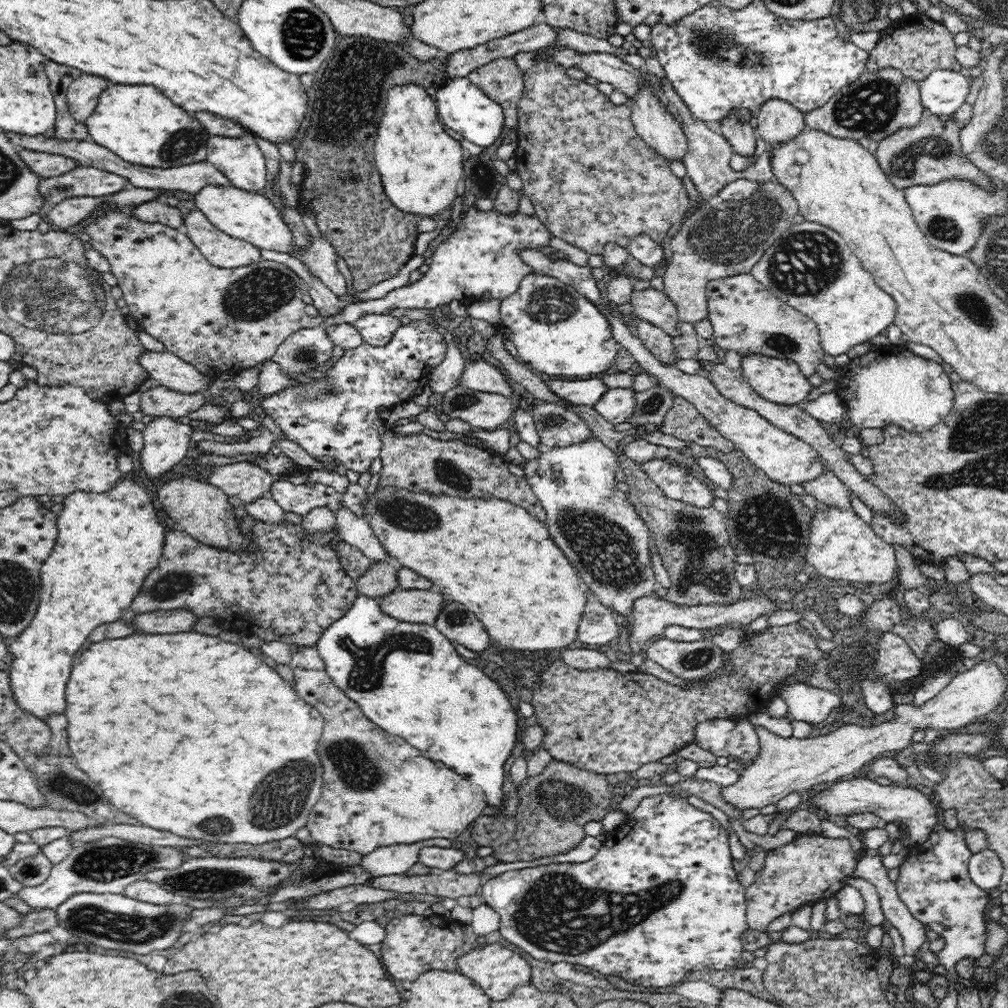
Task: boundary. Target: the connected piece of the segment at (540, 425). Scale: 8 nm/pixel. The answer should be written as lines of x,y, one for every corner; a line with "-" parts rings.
545,401
532,411
540,443
548,448
566,448
595,440
594,431
580,418
556,402

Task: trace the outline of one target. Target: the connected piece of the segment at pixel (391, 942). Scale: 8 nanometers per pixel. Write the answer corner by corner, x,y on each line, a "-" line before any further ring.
427,913
404,915
388,921
381,942
381,959
386,972
396,980
413,982
424,972
458,970
457,958
464,955
464,925
452,918

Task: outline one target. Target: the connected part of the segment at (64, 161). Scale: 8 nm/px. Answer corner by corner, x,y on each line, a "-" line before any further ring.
17,148
17,153
24,164
40,179
62,176
61,174
74,169
75,160
62,154
20,148

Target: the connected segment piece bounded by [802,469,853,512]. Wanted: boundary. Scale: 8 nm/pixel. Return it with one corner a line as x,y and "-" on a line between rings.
826,469
822,476
818,476
812,482
806,482
802,486
807,494
813,496
819,504
844,512
853,510
850,489
842,484
830,470

